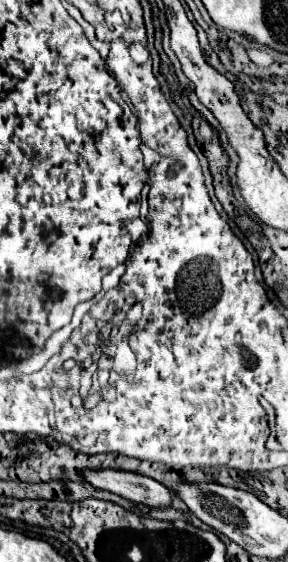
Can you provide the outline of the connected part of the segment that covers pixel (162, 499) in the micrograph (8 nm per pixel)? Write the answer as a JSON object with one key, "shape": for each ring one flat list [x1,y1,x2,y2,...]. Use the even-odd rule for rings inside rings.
{"shape":[[86,468,82,472,82,478,92,484,94,488,114,492,122,498,128,498,132,502,140,502,146,506,168,506,170,504,170,490,162,484,158,484,152,478,146,478,136,472,124,472,124,470,108,470,108,468,98,468,90,470]]}

